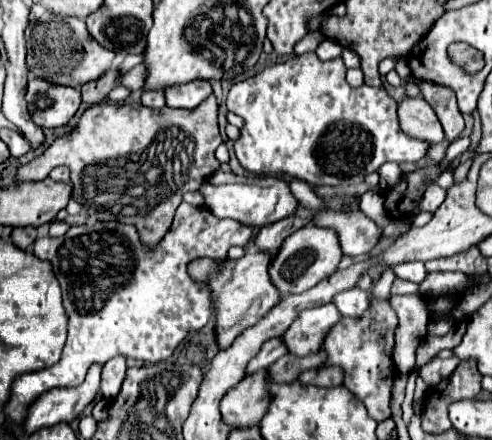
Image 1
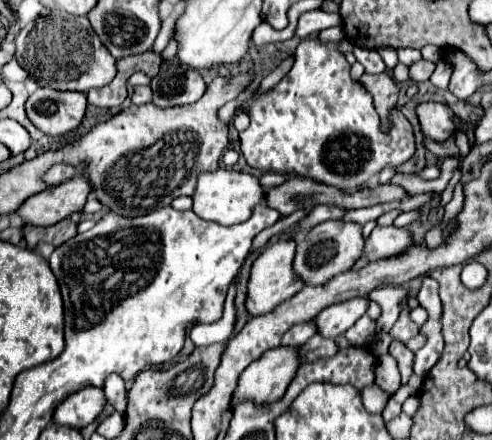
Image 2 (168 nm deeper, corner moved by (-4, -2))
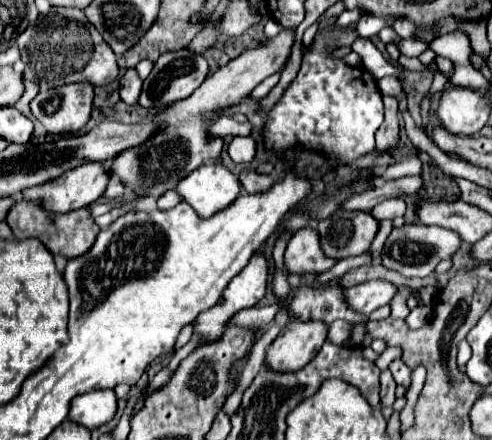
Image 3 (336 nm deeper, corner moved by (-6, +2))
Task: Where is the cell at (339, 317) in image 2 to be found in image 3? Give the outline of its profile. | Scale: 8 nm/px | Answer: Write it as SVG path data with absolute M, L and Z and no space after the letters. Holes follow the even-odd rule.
M382 279L364 281L360 285L346 289L350 307L364 315L370 315L374 309L378 309L382 305L388 305L396 293L398 293L398 287L394 283L382 281Z

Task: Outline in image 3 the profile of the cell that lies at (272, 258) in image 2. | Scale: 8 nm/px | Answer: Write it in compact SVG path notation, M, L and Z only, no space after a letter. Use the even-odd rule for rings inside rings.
M300 229L296 231L284 253L284 263L290 273L304 275L304 273L322 273L336 265L336 259L328 259L320 247L320 235L316 229Z

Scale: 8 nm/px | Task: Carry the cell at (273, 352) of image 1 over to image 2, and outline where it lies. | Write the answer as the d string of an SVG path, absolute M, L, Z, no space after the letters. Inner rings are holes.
M308 321L302 325L294 325L288 333L284 333L282 337L282 347L300 347L302 343L306 343L306 339L310 339L316 333L316 327Z

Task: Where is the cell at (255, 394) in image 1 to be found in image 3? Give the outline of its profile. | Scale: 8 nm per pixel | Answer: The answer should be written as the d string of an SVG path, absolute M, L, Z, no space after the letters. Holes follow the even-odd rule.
M288 321L266 353L266 363L274 371L292 373L316 357L328 339L328 325L320 321Z

